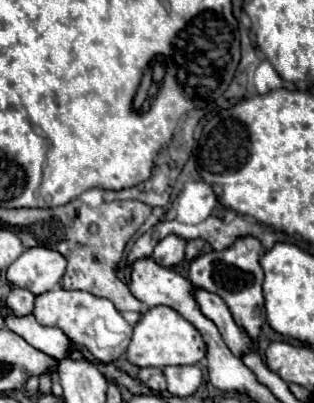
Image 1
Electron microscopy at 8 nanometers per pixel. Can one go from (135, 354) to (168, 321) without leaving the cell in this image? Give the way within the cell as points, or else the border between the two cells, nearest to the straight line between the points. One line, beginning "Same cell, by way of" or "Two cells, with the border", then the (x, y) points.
Same cell, by way of (139, 336)

